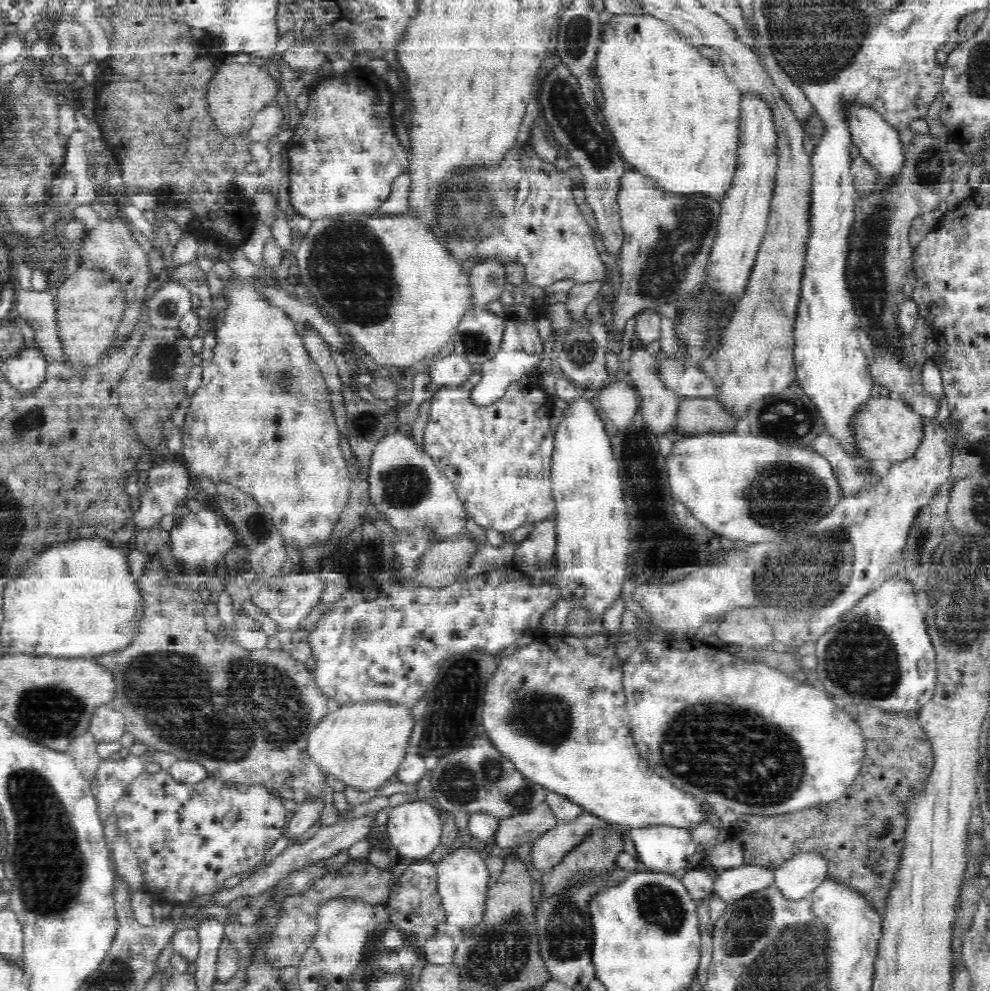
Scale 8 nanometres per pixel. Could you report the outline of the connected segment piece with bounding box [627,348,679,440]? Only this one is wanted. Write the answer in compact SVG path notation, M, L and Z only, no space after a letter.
M642 348L631 352L627 363L628 377L639 392L642 418L656 440L665 437L666 432L674 432L674 410L679 398L658 379L657 360L658 355Z

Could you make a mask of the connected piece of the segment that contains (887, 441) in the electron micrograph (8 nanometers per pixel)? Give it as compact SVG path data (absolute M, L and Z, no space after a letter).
M889 396L871 398L856 418L857 444L871 460L888 460L890 463L914 456L925 435L926 418L902 399Z

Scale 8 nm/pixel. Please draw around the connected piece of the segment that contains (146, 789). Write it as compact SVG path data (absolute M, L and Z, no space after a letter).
M161 769L153 774L145 770L126 784L123 796L115 802L114 813L117 815L118 834L122 835L122 838L128 843L128 847L130 847L136 861L138 861L138 866L144 879L144 890L148 893L148 896L151 896L154 903L171 904L172 906L189 905L196 899L223 890L224 882L228 878L232 878L236 874L240 875L241 872L252 870L266 858L266 854L274 848L274 842L282 836L282 833L286 832L290 816L292 815L291 812L284 808L282 800L281 797L278 797L276 793L262 784L249 785L215 779L210 776L206 777L202 782L186 783L176 780L166 769Z

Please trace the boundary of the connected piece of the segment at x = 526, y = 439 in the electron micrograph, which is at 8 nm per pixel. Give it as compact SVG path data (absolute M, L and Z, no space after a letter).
M529 373L514 380L504 396L492 404L478 404L473 400L473 390L481 382L478 379L474 377L473 382L468 380L461 387L439 387L433 394L423 444L426 452L453 481L474 522L486 531L512 534L516 528L544 521L555 513L550 476L554 444L553 430L549 425L551 402L540 389L538 377Z

